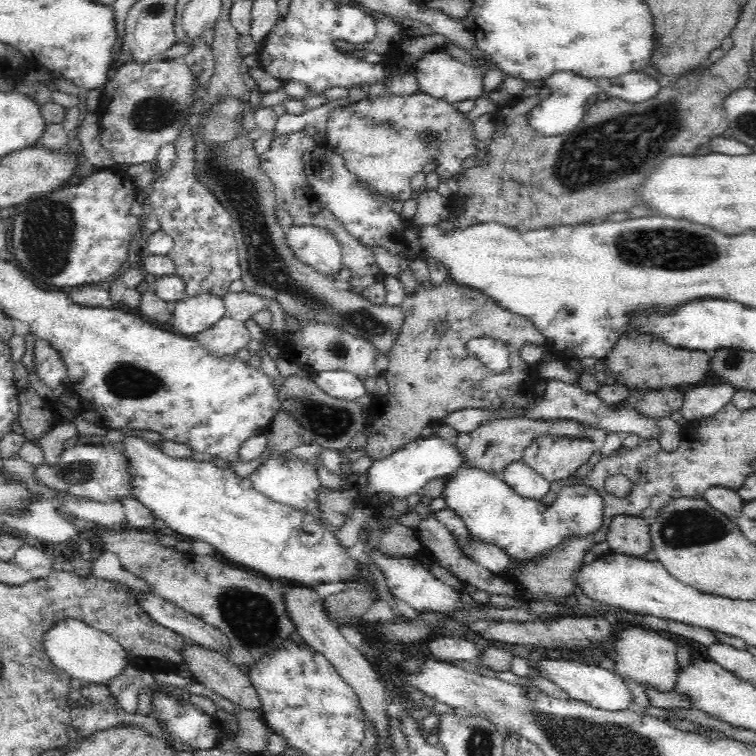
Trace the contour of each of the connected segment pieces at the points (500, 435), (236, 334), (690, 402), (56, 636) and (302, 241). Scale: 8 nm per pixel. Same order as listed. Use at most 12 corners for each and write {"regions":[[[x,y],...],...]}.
{"regions":[[[564,419],[484,420],[465,461],[503,478],[536,436],[591,434]],[[227,314],[194,339],[214,357],[235,355],[252,340]],[[730,384],[691,386],[678,410],[692,422],[733,401]],[[66,618],[46,632],[46,656],[84,684],[124,672],[126,649]],[[294,225],[286,243],[298,259],[334,277],[342,248],[323,227]]]}

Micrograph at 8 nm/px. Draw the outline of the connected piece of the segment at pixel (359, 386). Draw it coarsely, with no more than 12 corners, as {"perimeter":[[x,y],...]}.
{"perimeter":[[349,371],[318,372],[316,385],[336,399],[356,400],[365,384]]}

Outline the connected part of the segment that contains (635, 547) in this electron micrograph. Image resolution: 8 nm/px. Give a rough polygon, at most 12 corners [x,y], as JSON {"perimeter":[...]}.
{"perimeter":[[612,518],[612,553],[643,558],[652,551],[650,521]]}

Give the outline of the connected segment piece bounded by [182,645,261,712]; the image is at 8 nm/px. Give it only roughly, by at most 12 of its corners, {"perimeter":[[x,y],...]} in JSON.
{"perimeter":[[192,645],[183,663],[192,677],[242,710],[259,712],[245,669]]}

